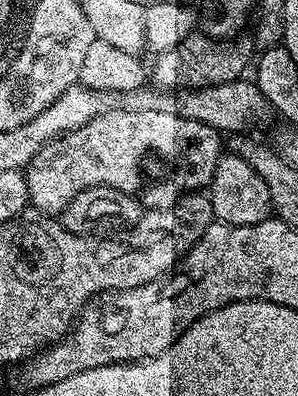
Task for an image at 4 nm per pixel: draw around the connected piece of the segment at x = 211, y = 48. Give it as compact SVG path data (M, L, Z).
M194 31L178 47L159 54L155 58L156 66L151 66L150 81L160 91L187 91L205 89L211 85L221 85L243 78L244 68L249 68L254 57L254 45L251 40L226 39L220 42L204 36L203 32Z

